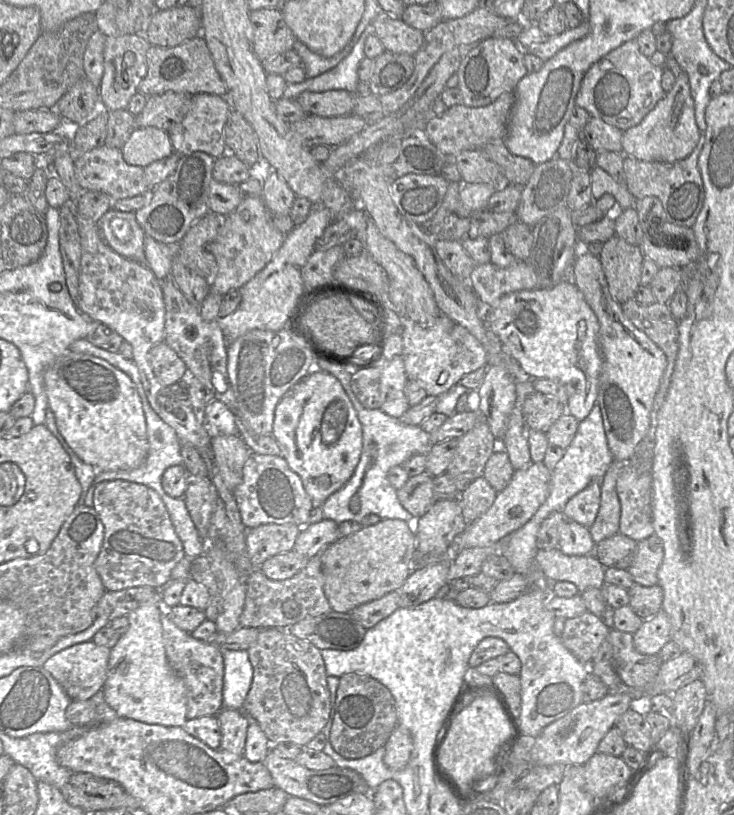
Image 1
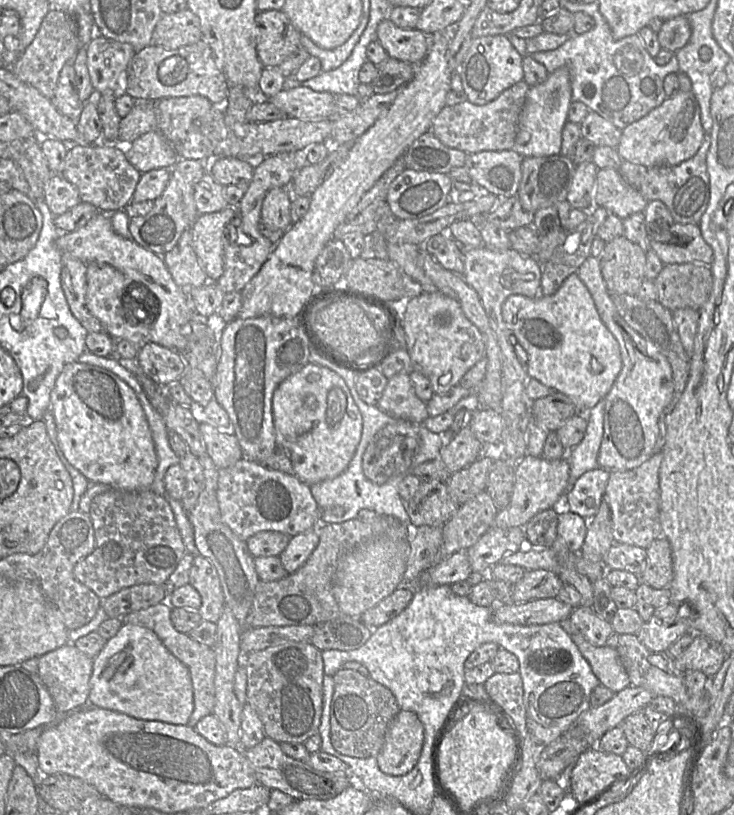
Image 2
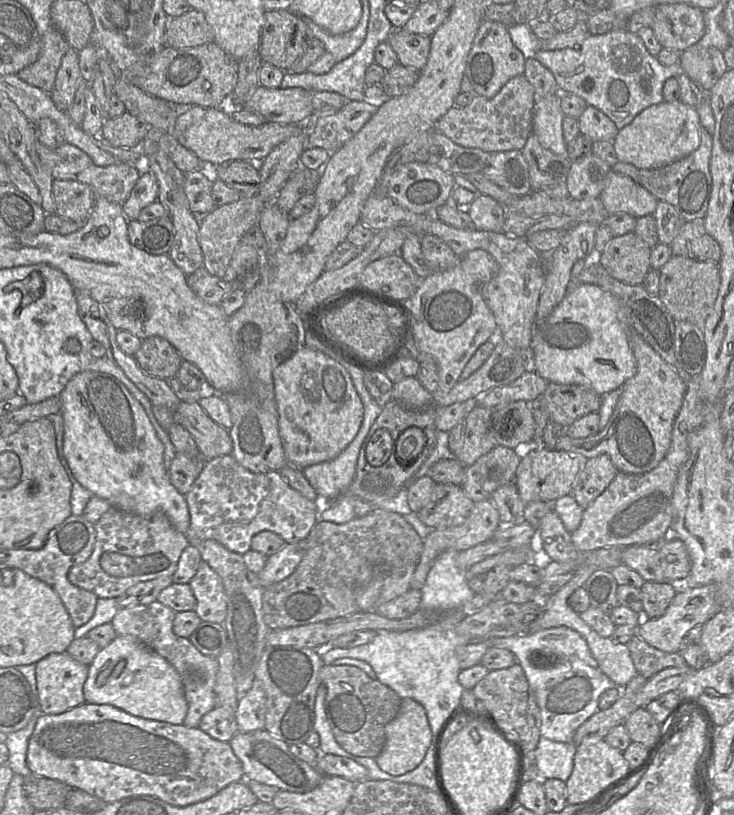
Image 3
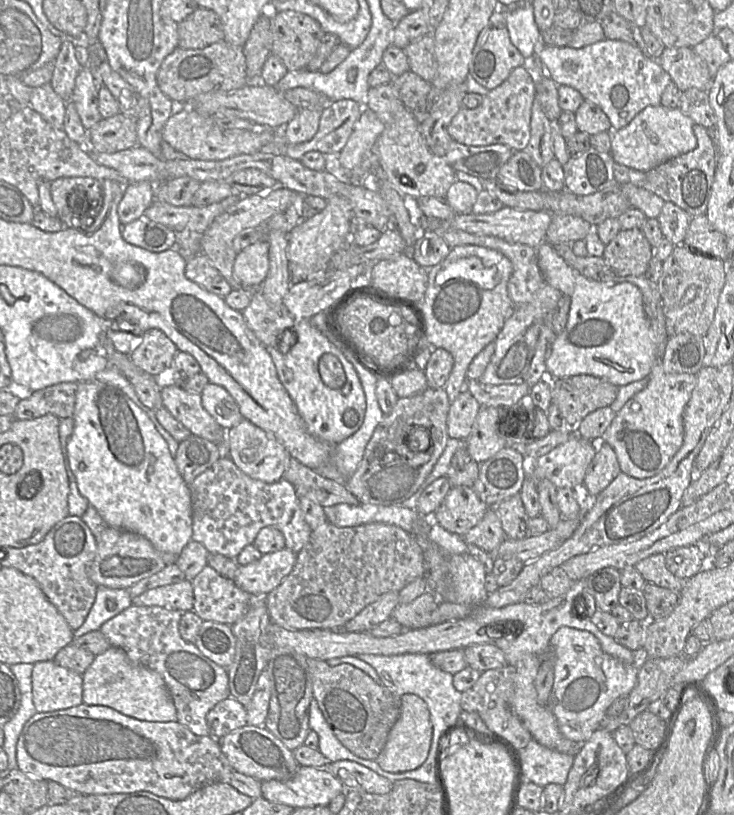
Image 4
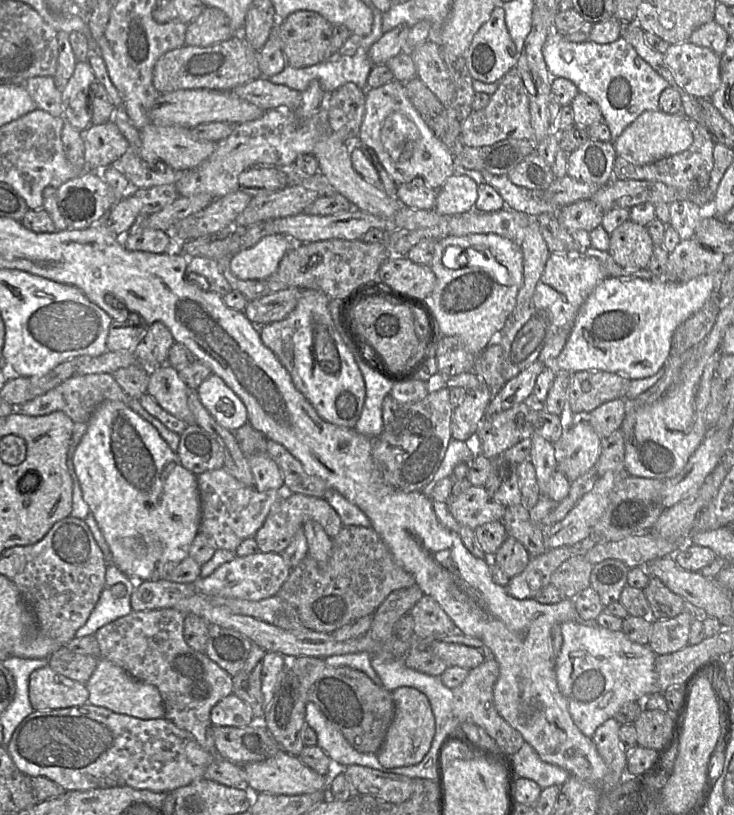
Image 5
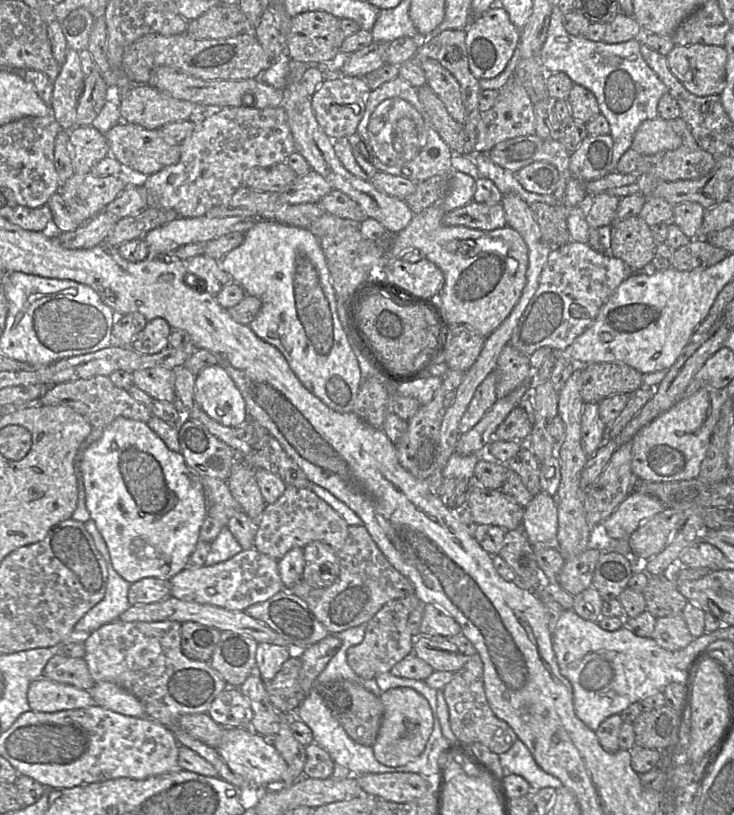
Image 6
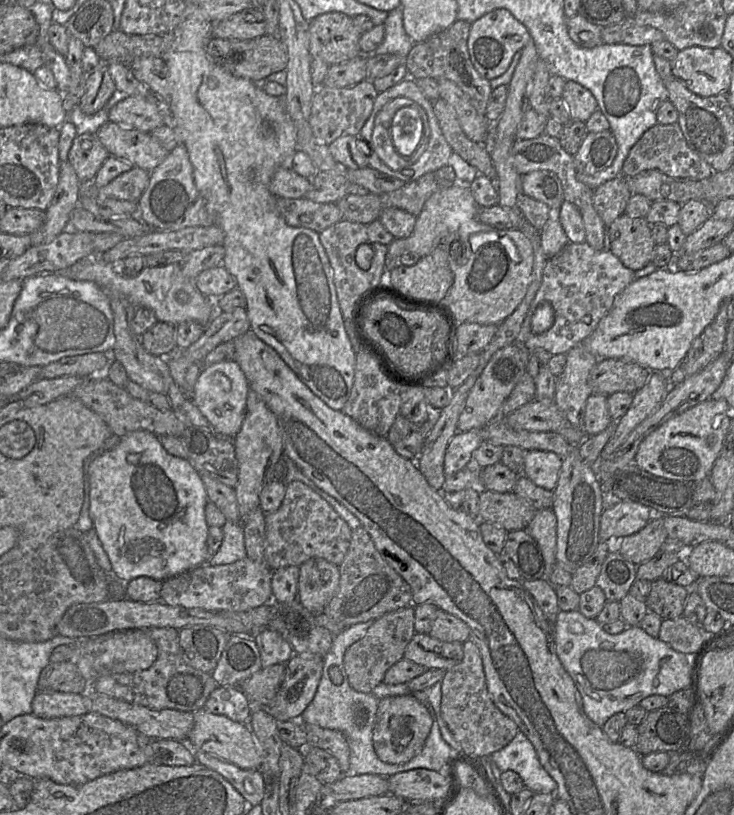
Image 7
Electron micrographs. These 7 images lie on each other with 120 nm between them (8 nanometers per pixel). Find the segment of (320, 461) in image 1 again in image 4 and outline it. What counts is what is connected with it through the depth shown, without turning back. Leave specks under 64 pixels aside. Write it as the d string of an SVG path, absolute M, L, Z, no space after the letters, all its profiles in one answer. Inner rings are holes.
M309 319L298 320L291 330L296 335L296 342L287 353L282 353L278 349L278 347L273 347L273 346L266 347L267 352L269 353L269 355L271 356L271 358L273 360L273 363L276 367L277 375L278 375L278 378L280 380L281 384L283 385L283 387L285 388L285 390L287 391L289 396L291 397L292 401L294 402L299 415L301 416L301 418L303 419L303 421L306 425L308 432L312 436L314 436L322 441L325 441L331 445L337 445L337 444L341 443L342 441L344 441L345 439L347 439L348 437L350 437L351 435L353 435L355 432L357 432L363 423L364 416L365 416L365 410L366 410L366 397L365 397L360 379L358 377L358 374L357 374L354 366L351 364L351 362L349 360L347 360L347 358L344 356L344 354L341 352L341 350L338 349L319 330L317 330L315 327L313 327L310 324Z

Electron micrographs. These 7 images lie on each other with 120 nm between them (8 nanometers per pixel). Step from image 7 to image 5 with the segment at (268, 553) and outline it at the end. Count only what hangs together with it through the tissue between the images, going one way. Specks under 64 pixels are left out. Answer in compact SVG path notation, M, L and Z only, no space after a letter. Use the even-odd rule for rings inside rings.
M284 492L282 497L271 507L263 525L255 534L255 540L260 552L281 554L308 520L314 520L321 524L331 539L336 537L343 528L338 513L325 498Z

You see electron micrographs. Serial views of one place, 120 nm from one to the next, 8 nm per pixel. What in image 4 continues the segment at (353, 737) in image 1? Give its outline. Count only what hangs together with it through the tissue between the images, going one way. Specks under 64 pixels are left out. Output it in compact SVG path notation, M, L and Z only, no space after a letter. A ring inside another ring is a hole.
M308 659L307 662L313 697L336 738L354 755L376 760L400 716L400 697L353 665L343 663L331 667L325 660L318 659Z

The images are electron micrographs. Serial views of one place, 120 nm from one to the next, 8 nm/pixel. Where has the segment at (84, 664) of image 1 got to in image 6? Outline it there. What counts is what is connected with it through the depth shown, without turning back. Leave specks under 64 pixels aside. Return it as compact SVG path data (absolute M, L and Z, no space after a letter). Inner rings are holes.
M44 676L30 684L27 697L31 710L36 712L52 713L94 704L90 691L59 683Z

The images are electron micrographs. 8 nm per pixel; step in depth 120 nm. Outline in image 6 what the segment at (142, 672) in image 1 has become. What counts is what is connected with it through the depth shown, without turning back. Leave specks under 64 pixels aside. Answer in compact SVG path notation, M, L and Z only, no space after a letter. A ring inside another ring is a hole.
M95 682L93 688L88 691L93 697L94 704L127 716L146 716L142 703L134 695L112 682Z

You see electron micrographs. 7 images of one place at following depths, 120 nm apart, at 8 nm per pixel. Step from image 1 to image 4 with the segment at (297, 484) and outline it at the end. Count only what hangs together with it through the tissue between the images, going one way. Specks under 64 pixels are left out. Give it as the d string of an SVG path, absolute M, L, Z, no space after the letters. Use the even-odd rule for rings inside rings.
M223 455L194 479L190 491L192 540L203 544L209 553L235 559L245 546L253 544L258 532L268 526L280 530L285 537L286 548L296 554L309 541L312 530L300 509L296 489L284 478L275 483L252 479L227 455Z

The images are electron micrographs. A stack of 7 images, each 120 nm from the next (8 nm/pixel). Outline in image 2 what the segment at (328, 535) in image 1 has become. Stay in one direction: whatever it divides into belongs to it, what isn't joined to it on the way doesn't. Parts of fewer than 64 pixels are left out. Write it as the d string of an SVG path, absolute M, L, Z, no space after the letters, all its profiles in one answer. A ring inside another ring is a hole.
M318 528L291 537L286 549L279 555L288 574L300 569L311 556L319 543Z

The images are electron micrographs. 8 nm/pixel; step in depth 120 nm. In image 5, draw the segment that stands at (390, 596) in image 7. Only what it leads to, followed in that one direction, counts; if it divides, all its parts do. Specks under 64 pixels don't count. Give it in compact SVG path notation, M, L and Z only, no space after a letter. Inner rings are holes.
M343 526L332 542L332 553L327 562L319 563L307 555L291 570L277 593L281 599L297 609L301 622L306 628L331 634L359 618L373 615L392 592L416 584L414 576L395 560L389 548L372 527Z

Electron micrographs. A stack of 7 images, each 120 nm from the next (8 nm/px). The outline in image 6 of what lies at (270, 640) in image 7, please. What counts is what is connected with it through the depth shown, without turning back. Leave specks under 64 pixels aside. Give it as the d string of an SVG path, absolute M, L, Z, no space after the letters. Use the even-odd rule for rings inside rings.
M259 643L256 650L256 671L264 684L272 680L290 657L299 656L299 651L289 645Z

